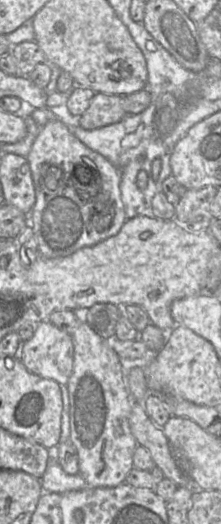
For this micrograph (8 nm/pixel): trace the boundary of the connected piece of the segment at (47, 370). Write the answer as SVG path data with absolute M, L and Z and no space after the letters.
M48 320L43 321L34 335L21 345L16 357L29 372L66 385L74 366L72 335Z

